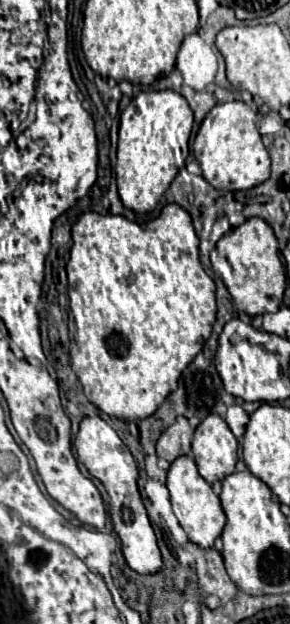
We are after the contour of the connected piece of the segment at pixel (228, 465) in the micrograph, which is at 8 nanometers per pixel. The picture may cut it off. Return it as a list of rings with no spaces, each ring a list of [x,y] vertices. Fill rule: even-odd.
[[[208,415],[194,433],[192,455],[206,483],[224,481],[236,471],[238,441],[220,415]]]

